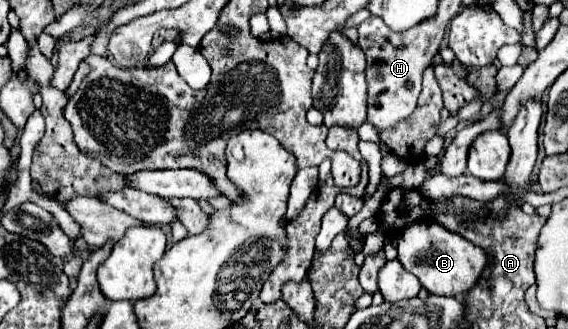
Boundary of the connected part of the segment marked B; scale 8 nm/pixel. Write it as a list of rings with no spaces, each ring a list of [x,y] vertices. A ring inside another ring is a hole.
[[[419,219],[419,223],[403,227],[403,231],[397,231],[397,241],[399,261],[433,295],[463,297],[477,283],[483,267],[487,265],[487,253],[481,247],[471,245],[459,233],[447,231],[433,219]]]

